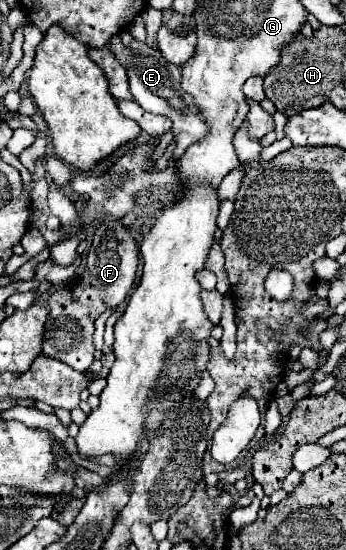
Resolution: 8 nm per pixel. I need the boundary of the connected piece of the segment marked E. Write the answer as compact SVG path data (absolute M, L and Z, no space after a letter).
M111 37L107 41L107 47L113 49L113 55L119 61L123 61L125 71L129 75L129 89L133 93L133 99L145 111L169 117L173 121L173 141L175 141L173 159L179 159L183 155L183 151L193 141L199 141L209 131L207 125L205 125L205 121L197 115L197 107L195 105L185 107L185 91L179 87L179 77L181 77L179 67L175 67L173 63L165 61L159 51L151 49L147 43L137 41L137 39L133 39L129 45L123 45L121 37Z

